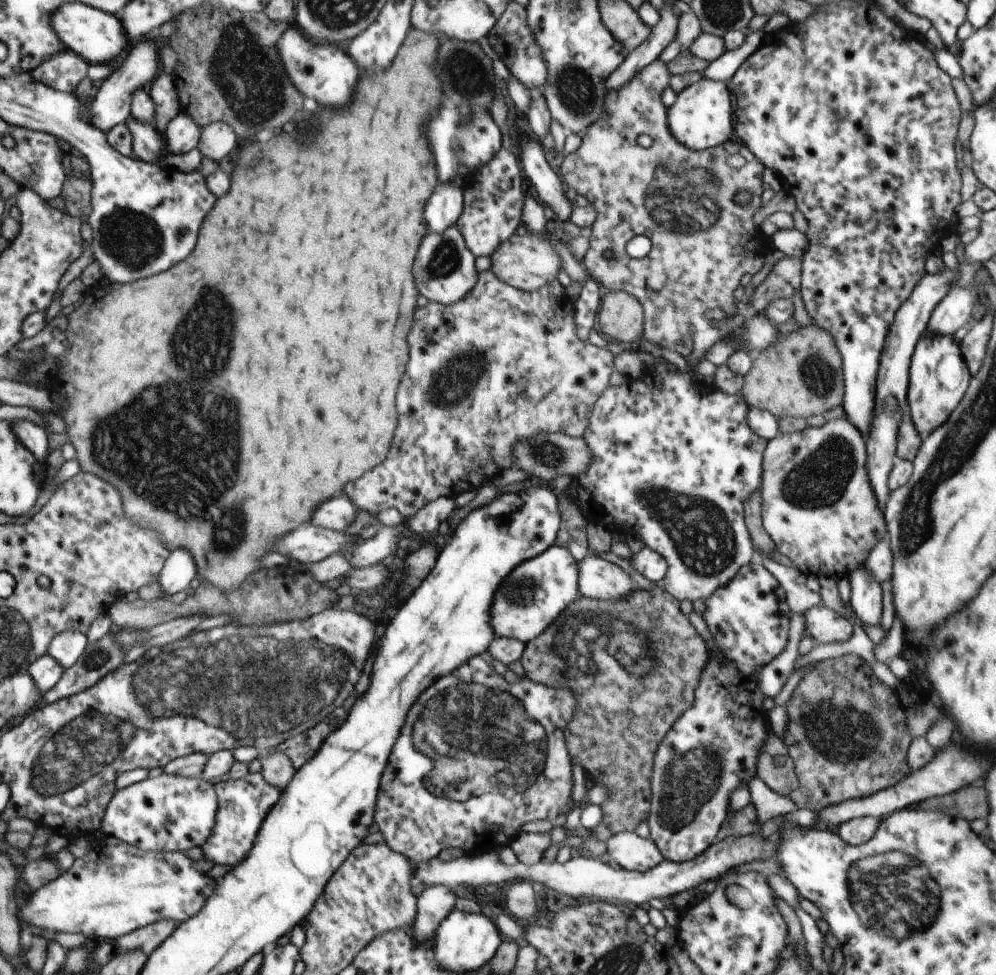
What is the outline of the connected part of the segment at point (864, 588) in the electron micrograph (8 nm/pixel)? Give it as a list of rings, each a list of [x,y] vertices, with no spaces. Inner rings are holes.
[[[859,567],[848,577],[851,584],[851,608],[858,620],[876,626],[882,616],[882,588],[865,569]]]

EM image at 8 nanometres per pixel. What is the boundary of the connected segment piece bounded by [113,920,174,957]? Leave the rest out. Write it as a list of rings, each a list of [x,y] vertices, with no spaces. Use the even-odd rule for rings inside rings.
[[[158,920],[158,922],[146,925],[140,930],[135,930],[115,939],[113,944],[116,953],[122,951],[141,950],[149,957],[170,934],[174,932],[172,920]]]

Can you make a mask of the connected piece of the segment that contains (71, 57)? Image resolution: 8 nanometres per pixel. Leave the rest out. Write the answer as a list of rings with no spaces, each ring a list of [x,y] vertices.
[[[64,50],[44,59],[30,74],[54,90],[72,93],[72,90],[76,90],[78,82],[86,78],[86,68],[88,64],[81,56]]]

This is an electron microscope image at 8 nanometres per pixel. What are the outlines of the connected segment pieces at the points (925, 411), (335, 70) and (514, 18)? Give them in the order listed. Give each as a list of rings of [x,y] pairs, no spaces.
[[[924,334],[911,358],[907,390],[908,415],[922,439],[942,426],[964,398],[971,379],[960,342],[950,335]]]
[[[291,23],[280,37],[277,49],[290,80],[304,96],[314,98],[324,108],[344,106],[352,98],[358,80],[358,68],[340,44],[315,42]]]
[[[514,2],[508,3],[506,10],[486,37],[509,72],[518,77],[529,91],[533,92],[534,89],[544,88],[548,78],[547,62],[543,55],[543,48],[540,48],[534,33],[528,26],[525,6]]]

